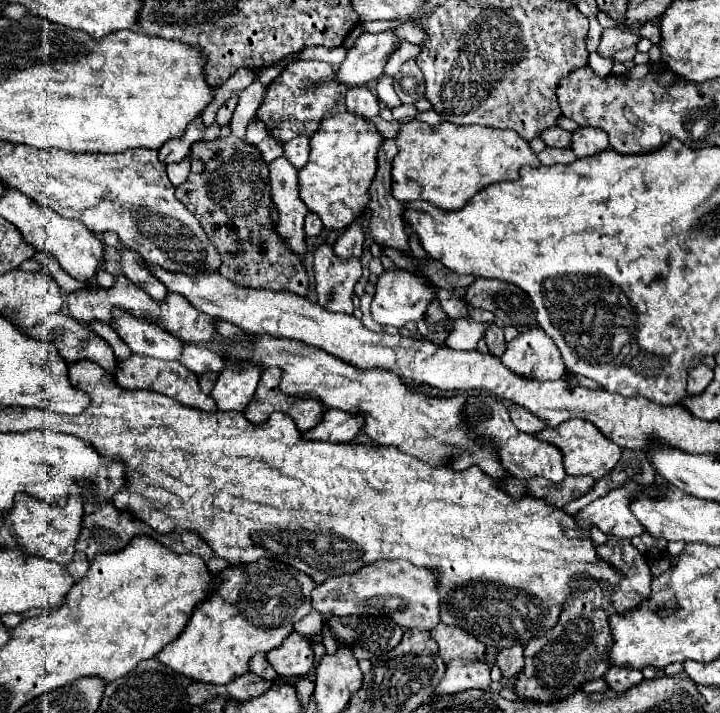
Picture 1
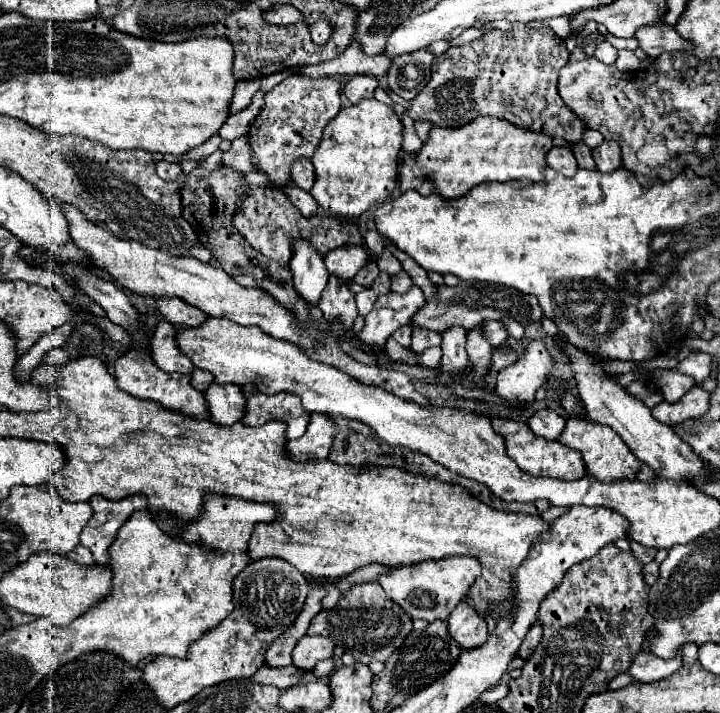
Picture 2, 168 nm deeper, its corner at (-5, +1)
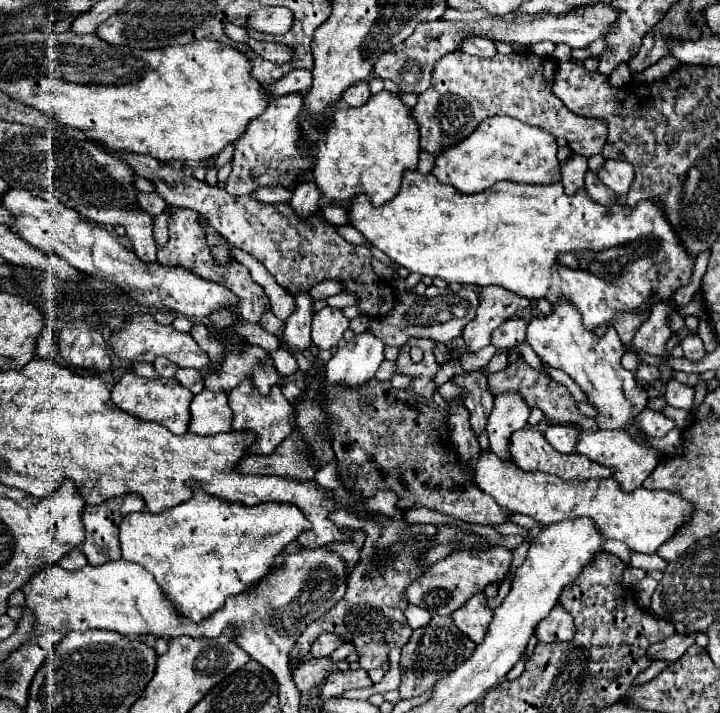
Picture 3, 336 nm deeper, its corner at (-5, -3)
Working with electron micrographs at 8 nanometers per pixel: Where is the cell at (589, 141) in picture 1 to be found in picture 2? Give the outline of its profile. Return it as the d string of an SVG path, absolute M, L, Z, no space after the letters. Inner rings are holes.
M602 141L596 149L592 149L592 157L600 171L614 171L622 165L620 147L614 141Z

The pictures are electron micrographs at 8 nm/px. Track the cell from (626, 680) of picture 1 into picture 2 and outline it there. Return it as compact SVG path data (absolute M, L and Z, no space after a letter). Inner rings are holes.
M638 653L630 669L626 671L636 683L652 683L656 679L666 679L672 673L676 673L682 667L682 657L680 653L674 659L658 659L652 653Z

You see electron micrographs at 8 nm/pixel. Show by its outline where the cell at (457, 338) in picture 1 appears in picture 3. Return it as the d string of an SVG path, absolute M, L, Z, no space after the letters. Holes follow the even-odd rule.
M508 319L500 327L492 331L492 345L498 349L516 347L526 339L526 321L524 319Z

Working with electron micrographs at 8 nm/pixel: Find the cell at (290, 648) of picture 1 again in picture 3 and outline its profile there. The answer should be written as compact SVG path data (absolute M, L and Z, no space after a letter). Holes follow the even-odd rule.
M322 633L322 635L312 643L310 655L312 655L312 657L328 657L328 655L332 655L332 651L336 651L340 645L342 645L342 639L338 639L338 635L334 635L334 633Z

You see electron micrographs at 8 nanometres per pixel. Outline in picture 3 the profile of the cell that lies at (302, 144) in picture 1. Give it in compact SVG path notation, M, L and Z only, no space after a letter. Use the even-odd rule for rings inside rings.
M302 181L290 199L290 207L296 211L300 219L308 219L310 215L314 215L314 211L318 211L318 201L320 201L320 191L316 183Z

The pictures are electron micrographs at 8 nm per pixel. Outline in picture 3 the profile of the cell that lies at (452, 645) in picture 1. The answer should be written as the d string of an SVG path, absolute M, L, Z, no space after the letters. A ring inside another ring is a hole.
M484 593L474 595L472 599L466 601L464 607L460 607L458 611L452 613L456 627L468 635L474 643L482 643L490 619L492 619L492 609L488 607L488 599Z

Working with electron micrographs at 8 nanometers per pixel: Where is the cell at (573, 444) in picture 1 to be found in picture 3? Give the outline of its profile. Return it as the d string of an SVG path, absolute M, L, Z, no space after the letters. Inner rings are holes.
M600 429L596 433L580 433L580 441L578 441L576 451L580 455L586 455L594 463L612 467L616 471L614 479L622 485L624 491L634 491L636 487L640 487L644 483L644 479L654 471L654 467L662 461L662 455L656 449L640 443L632 435L628 435L626 431L604 431L604 429Z

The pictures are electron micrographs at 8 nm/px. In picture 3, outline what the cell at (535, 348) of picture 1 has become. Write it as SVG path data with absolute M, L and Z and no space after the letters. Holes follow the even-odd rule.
M504 393L494 399L494 411L486 427L492 453L496 453L504 461L510 461L510 435L526 427L528 415L530 407L518 393Z

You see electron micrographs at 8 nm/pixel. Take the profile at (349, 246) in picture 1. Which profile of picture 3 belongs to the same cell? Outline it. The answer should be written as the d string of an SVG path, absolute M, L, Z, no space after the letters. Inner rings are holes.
M326 279L326 281L320 281L318 285L314 285L314 287L310 289L310 297L312 297L314 301L324 301L324 299L328 299L328 297L332 297L332 295L338 295L340 291L342 291L340 281Z

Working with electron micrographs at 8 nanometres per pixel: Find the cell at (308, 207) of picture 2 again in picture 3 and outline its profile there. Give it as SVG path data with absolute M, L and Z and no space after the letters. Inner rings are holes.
M258 187L256 191L250 193L250 197L262 203L288 203L292 193L288 193L282 187Z

